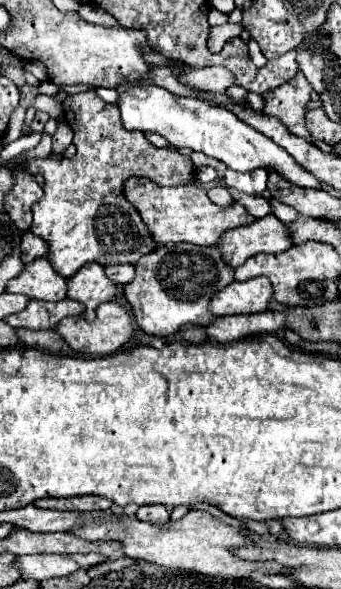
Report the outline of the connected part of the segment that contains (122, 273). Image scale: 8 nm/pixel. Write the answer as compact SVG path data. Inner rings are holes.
M116 264L116 266L106 266L106 276L114 280L116 284L126 284L134 278L134 266L132 264Z

